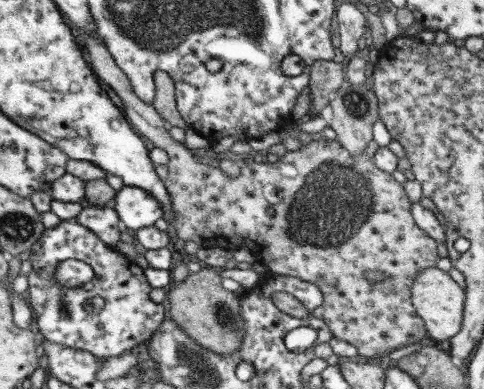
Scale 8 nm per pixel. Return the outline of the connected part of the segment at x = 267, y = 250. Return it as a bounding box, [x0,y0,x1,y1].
[70,26,438,358]

